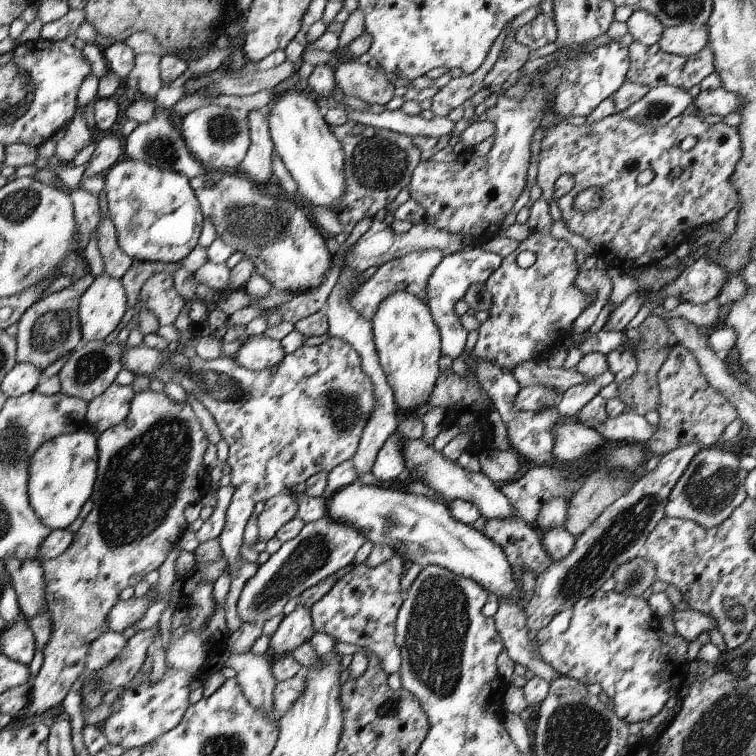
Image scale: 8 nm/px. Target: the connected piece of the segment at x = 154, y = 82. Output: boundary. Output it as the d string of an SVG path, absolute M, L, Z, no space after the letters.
M135 54L135 68L129 76L135 78L139 94L145 96L155 96L163 84L159 76L159 56L153 54Z

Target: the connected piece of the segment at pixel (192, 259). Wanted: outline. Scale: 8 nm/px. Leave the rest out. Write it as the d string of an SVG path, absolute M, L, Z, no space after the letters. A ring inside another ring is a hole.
M195 246L195 250L191 250L191 254L187 258L183 258L181 262L177 264L163 264L163 262L137 262L133 260L131 266L127 268L127 272L123 274L121 278L121 286L125 290L125 298L127 298L127 304L125 308L133 308L139 300L139 292L141 292L141 286L147 278L155 276L155 274L171 274L177 272L177 270L185 270L189 274L193 274L199 266L207 264L207 248L201 248L201 246Z

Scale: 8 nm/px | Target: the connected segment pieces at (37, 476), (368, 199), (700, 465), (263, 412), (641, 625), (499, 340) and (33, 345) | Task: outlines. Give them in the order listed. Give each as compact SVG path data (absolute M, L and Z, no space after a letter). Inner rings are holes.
M83 428L69 434L59 434L43 442L29 458L27 464L27 502L35 518L47 530L67 530L77 518L87 500L93 494L93 482L97 476L97 434Z
M345 122L341 126L327 126L345 154L345 192L341 196L339 210L335 212L341 226L349 222L357 224L363 218L373 218L379 210L387 210L403 188L409 188L415 166L423 160L411 138L389 130L377 130L361 126L357 122Z
M721 446L699 450L671 488L665 506L665 518L693 520L703 528L713 528L745 500L745 478L747 472L739 468L739 452L725 452Z
M327 338L319 346L301 346L295 352L287 354L279 364L271 366L269 370L261 372L251 372L235 364L231 358L215 358L215 360L201 360L201 358L191 358L187 360L181 352L169 348L157 352L155 348L147 348L143 344L133 346L133 348L123 348L121 354L121 370L129 370L133 376L149 376L157 378L165 386L169 382L179 384L185 392L193 394L195 400L205 406L205 410L211 414L215 420L215 426L221 432L221 440L227 442L229 454L227 454L227 464L231 468L231 486L233 486L233 496L229 502L229 508L225 510L225 526L221 534L217 536L219 548L223 552L223 558L227 560L227 574L231 580L231 588L225 596L225 624L229 634L235 632L241 626L241 620L237 618L237 598L245 586L245 582L257 572L259 564L247 564L239 558L239 550L243 544L243 532L245 524L255 508L257 502L267 502L269 498L277 494L291 492L295 484L301 484L311 480L313 476L319 474L329 474L333 468L337 468L345 460L353 460L363 426L375 406L373 398L373 386L367 374L361 372L359 356L357 352L343 340L339 338Z
M599 590L589 598L581 598L571 608L555 614L555 618L551 618L551 622L535 634L533 644L537 656L559 676L569 676L585 688L591 684L599 684L601 692L607 694L607 700L613 700L615 716L625 722L649 722L649 718L655 716L663 708L663 704L671 696L677 696L681 686L691 680L689 664L685 660L689 642L685 642L677 634L665 634L659 626L659 620L649 610L649 604L641 596Z
M531 232L527 236L527 240L519 242L517 248L509 256L503 256L501 266L485 280L485 288L491 294L491 308L489 308L487 320L481 322L481 326L477 328L477 344L471 350L471 358L475 362L477 362L477 358L487 360L511 374L513 368L517 368L521 362L525 362L525 360L529 362L529 360L537 360L537 358L545 360L551 350L563 348L567 344L567 340L571 338L573 322L583 312L583 308L587 304L591 304L591 296L579 292L575 288L575 276L579 272L575 254L577 252L565 240L555 240L555 238L551 238L549 232L547 234ZM525 250L535 254L535 262L529 268L519 268L517 256Z
M91 274L79 278L71 286L63 288L61 292L53 292L37 302L33 302L17 320L17 332L15 332L15 342L17 342L17 354L15 360L17 364L31 364L39 372L49 368L53 362L63 360L69 352L79 348L83 344L81 340L81 330L79 330L79 316L77 316L77 306L81 294L87 290L87 286L93 282Z

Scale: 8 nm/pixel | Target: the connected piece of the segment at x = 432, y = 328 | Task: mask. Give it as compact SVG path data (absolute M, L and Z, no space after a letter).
M395 290L391 294L385 296L385 300L379 302L375 314L371 316L371 334L373 334L373 342L375 342L375 352L377 358L381 360L381 370L385 374L387 384L393 390L393 400L395 400L395 408L399 414L413 414L415 408L419 408L421 404L427 402L427 396L433 390L433 384L439 376L439 358L441 358L441 338L439 338L439 330L431 318L431 312L427 308L425 302L421 302L419 298L415 298L413 294L405 292L405 290Z

